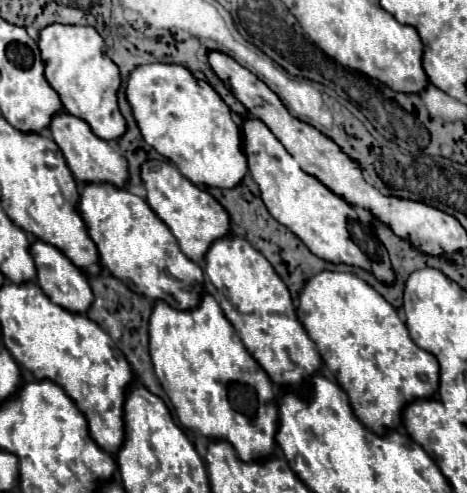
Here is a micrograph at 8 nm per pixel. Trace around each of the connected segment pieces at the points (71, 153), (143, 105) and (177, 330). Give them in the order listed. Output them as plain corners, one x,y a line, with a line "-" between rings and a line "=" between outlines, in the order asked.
59,113
53,117
49,129
79,183
111,183
119,189
127,185
127,161
123,161
123,155
119,155
107,141
99,139
83,119
69,113
=
151,63
137,67
127,83
127,101
133,107
133,115
143,133
143,139
163,157
173,161
191,183
199,187
233,189
247,175
247,155
243,151
241,125
233,121
231,109
215,93
215,89
211,89
207,81
199,81
187,67
167,63
=
205,295
193,311
177,311
157,301
149,321
149,351
157,379
183,427
207,439
229,441
241,461
263,461
263,457
271,457
279,427
275,387
259,363
247,353
211,295

